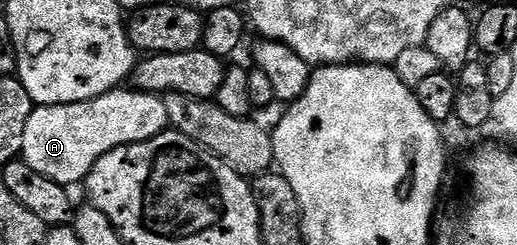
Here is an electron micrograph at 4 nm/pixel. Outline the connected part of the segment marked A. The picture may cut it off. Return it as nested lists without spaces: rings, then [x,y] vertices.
[[[123,91],[106,92],[85,102],[32,107],[29,114],[29,122],[25,122],[22,160],[29,166],[33,166],[33,170],[37,170],[37,174],[45,174],[45,178],[49,178],[58,184],[72,186],[71,184],[77,183],[78,180],[79,183],[86,181],[87,175],[93,170],[93,166],[101,158],[105,158],[105,154],[109,154],[126,144],[145,142],[149,138],[159,136],[168,131],[167,109],[169,104],[168,101],[163,101],[166,99],[150,92]]]

